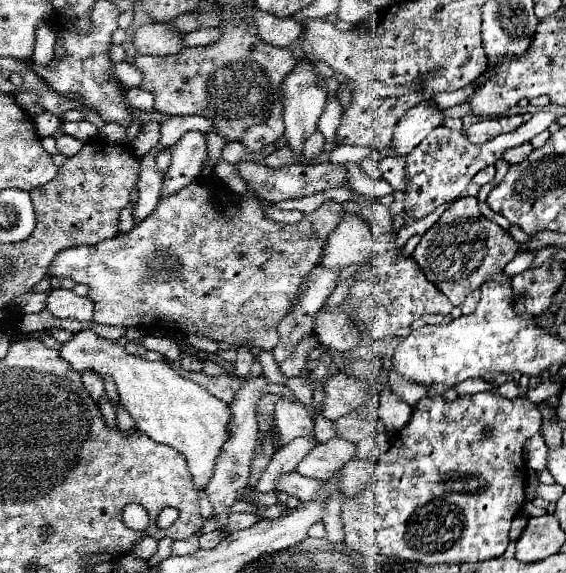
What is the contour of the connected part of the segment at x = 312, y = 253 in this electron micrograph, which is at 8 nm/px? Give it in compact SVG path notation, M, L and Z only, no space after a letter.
M194 180L174 196L160 198L156 210L130 232L96 246L78 246L60 252L48 276L88 284L88 298L94 302L94 322L100 324L124 328L160 324L232 346L248 342L262 350L274 350L280 340L276 326L292 308L300 284L308 278L312 268L320 264L324 242L336 222L340 222L344 210L338 202L328 200L298 224L272 222L262 214L264 210L266 204L252 192L250 196L232 196L218 188L218 184L200 184Z

